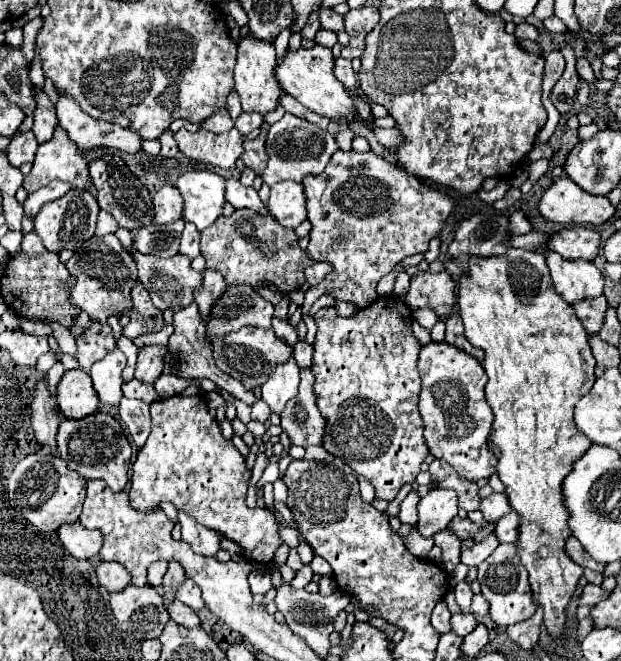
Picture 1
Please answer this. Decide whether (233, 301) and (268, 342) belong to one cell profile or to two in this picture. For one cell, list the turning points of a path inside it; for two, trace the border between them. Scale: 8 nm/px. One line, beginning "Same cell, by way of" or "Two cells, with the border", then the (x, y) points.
Two cells, with the border (211, 346), (213, 345), (213, 342), (224, 339), (226, 335), (232, 334), (234, 331), (239, 331), (242, 327), (259, 327), (264, 329), (271, 328)

